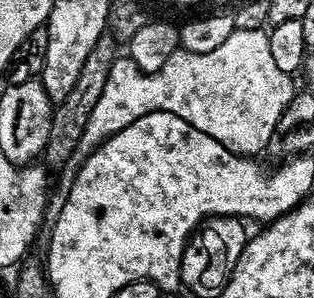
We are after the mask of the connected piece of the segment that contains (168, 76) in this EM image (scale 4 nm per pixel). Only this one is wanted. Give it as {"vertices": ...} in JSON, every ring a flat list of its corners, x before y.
{"vertices":[[265,28,244,31,235,29,220,47,203,53,179,51,155,73,141,73,129,55,119,55,108,71,104,91,92,110,91,118,84,127,84,134,72,151,67,162,59,166,58,181,51,186,46,196,45,215,42,220,43,232,49,233,64,206,68,203,69,192,74,189,80,167,102,142,116,131,136,123,149,113,171,113,212,135,228,151,243,157,254,157,270,144,276,123,288,107,292,96,291,74,280,71,272,60,268,48,269,32]]}

